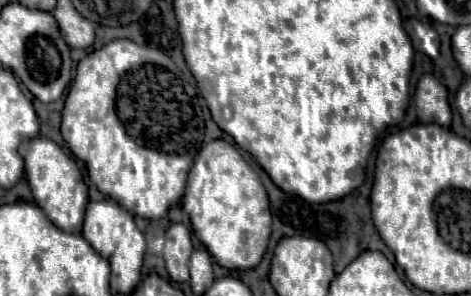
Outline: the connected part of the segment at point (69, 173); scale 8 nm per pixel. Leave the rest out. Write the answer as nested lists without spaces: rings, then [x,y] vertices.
[[[41,136],[23,142],[19,146],[19,154],[25,160],[25,176],[29,180],[37,206],[47,214],[47,218],[51,218],[51,222],[55,222],[59,230],[81,234],[83,214],[85,214],[89,196],[87,196],[87,184],[83,180],[83,174],[77,162],[69,154],[65,154],[61,146],[57,146],[53,140],[41,138]]]

